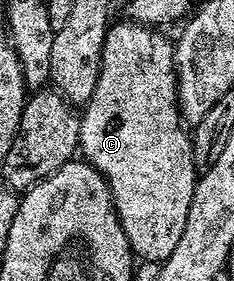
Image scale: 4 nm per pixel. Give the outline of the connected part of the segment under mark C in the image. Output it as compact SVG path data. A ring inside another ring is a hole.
M122 21L112 22L107 28L107 36L103 42L103 68L97 77L97 89L93 89L93 97L81 111L79 120L79 151L86 162L93 164L107 179L111 190L111 196L115 202L115 208L119 214L121 227L125 229L125 237L129 237L129 245L132 252L140 260L148 263L162 263L177 249L177 241L181 241L181 233L185 233L185 221L189 217L189 205L193 201L195 184L197 182L197 168L193 161L193 149L191 148L191 136L188 128L184 126L183 116L179 114L179 94L177 93L177 81L175 80L175 44L169 38L163 36L162 30L145 27L141 23Z

